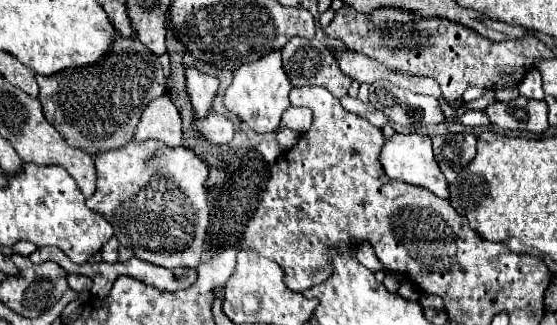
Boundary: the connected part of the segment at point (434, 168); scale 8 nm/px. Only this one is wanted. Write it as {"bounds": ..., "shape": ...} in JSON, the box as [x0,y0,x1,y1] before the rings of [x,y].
{"bounds":[379,134,447,198],"shape":[[[393,134],[391,138],[385,138],[385,144],[383,144],[381,154],[379,154],[379,162],[381,162],[381,166],[383,166],[383,170],[389,178],[427,188],[441,198],[447,198],[447,182],[445,182],[445,176],[441,174],[439,166],[435,162],[429,136],[423,136],[423,134]]]}

